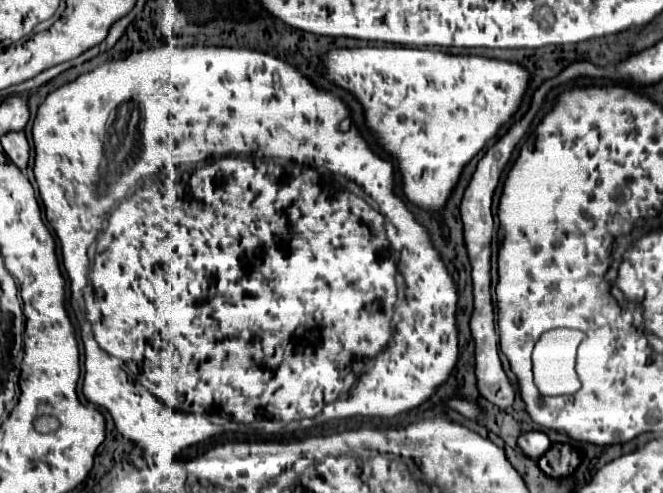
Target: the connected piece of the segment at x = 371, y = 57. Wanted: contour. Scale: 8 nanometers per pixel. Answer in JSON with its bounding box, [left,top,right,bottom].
[321,47,529,211]

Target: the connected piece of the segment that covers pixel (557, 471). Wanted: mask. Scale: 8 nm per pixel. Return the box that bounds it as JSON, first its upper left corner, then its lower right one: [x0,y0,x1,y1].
[537,443,579,477]

